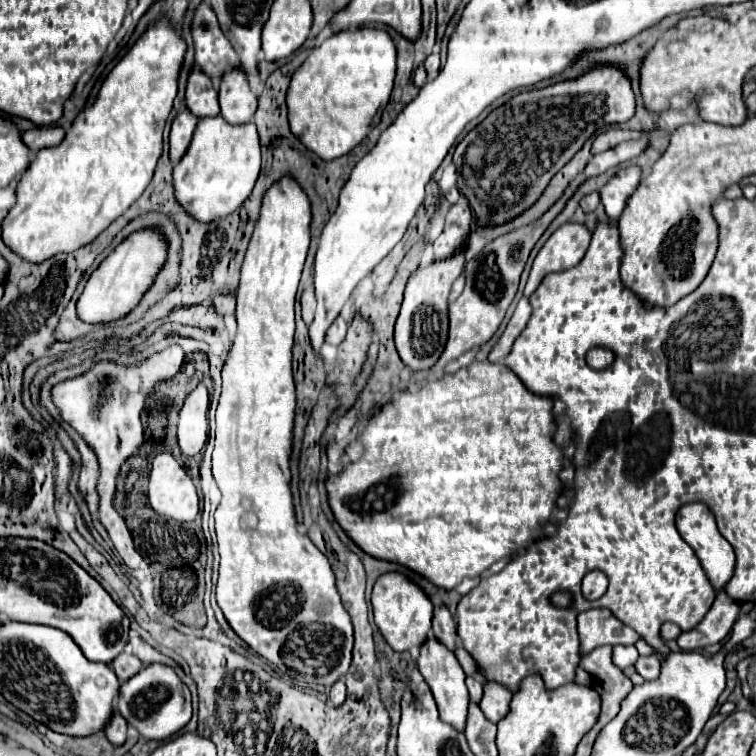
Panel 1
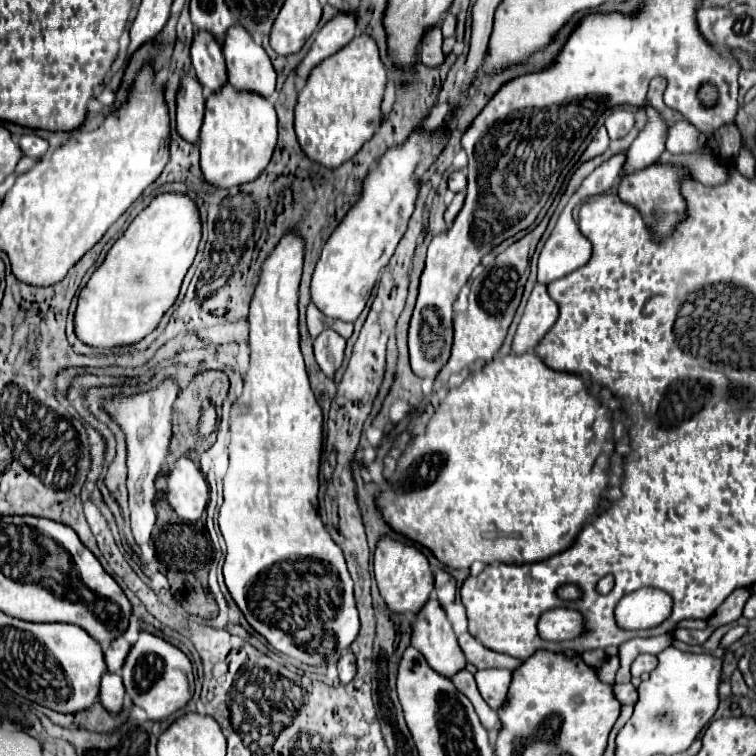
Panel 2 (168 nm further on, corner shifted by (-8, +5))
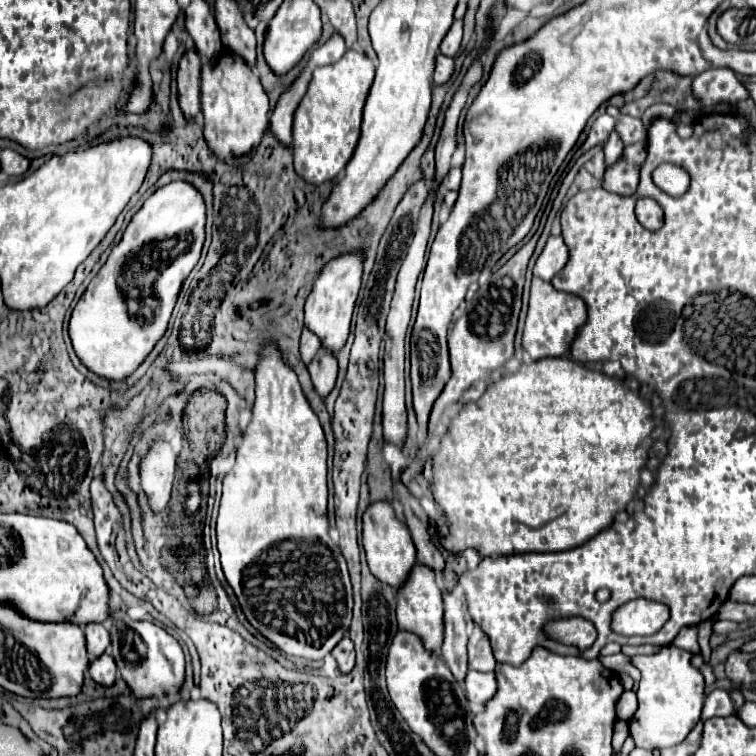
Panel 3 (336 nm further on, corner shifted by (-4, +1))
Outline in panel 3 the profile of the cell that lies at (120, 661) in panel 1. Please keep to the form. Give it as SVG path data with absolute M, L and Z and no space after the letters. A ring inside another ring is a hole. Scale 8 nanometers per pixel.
M85 624L85 640L87 640L87 650L89 658L97 658L109 648L109 632L105 630L103 624Z

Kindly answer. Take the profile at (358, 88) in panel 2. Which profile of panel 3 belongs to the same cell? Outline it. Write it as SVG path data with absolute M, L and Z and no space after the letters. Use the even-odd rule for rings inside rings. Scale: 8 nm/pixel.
M347 50L339 62L313 72L313 80L293 122L293 160L297 174L305 178L305 182L323 184L335 180L347 166L359 140L361 114L373 76L375 68L371 60L355 50Z

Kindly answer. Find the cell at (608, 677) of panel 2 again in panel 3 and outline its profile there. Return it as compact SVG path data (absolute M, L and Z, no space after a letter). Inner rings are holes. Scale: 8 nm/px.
M669 644L663 646L657 654L634 656L631 660L641 670L641 682L637 688L639 710L629 720L629 732L635 738L635 746L653 750L683 742L699 722L705 700L705 680L701 672L691 666L691 654Z

